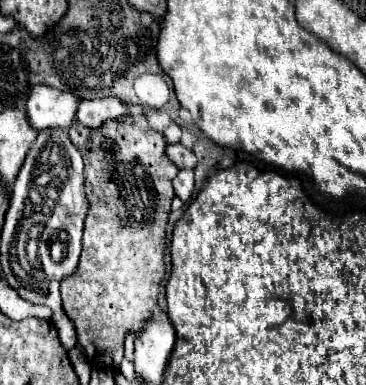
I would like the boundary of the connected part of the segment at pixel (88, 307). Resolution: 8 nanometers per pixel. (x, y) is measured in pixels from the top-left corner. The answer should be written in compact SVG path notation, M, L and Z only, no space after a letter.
M120 116L116 120L108 120L96 130L74 122L68 134L84 158L86 196L90 206L84 224L78 268L60 282L62 304L66 314L76 324L78 346L84 350L86 358L96 360L92 364L104 362L106 366L118 368L124 356L126 334L140 334L158 308L160 282L166 278L166 222L170 214L170 202L174 198L172 180L176 178L178 168L164 154L164 136L150 128L146 116Z

